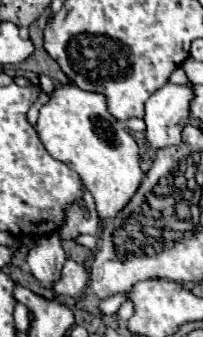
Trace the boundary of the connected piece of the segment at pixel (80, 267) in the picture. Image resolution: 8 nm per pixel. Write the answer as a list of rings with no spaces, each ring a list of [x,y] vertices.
[[[66,260],[64,270],[62,270],[62,278],[60,278],[60,282],[56,282],[54,292],[64,294],[64,296],[72,296],[74,300],[82,300],[86,284],[88,284],[88,272],[86,272],[84,264],[74,262],[74,260]]]

